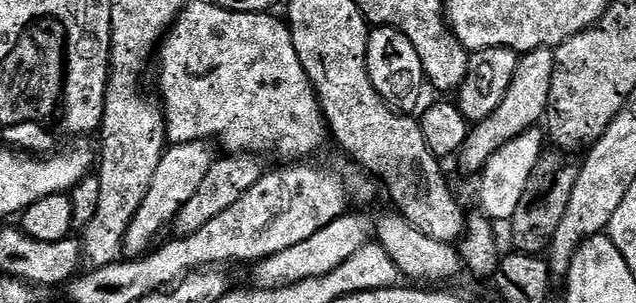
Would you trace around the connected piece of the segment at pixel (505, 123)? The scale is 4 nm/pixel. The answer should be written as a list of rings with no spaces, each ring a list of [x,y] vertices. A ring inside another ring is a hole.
[[[537,47],[534,51],[525,52],[521,56],[518,68],[510,75],[510,84],[500,105],[484,122],[477,124],[481,131],[494,131],[494,139],[490,139],[490,147],[486,147],[486,156],[496,153],[506,142],[535,126],[547,114],[550,105],[550,81],[554,72],[554,51],[549,47]]]

